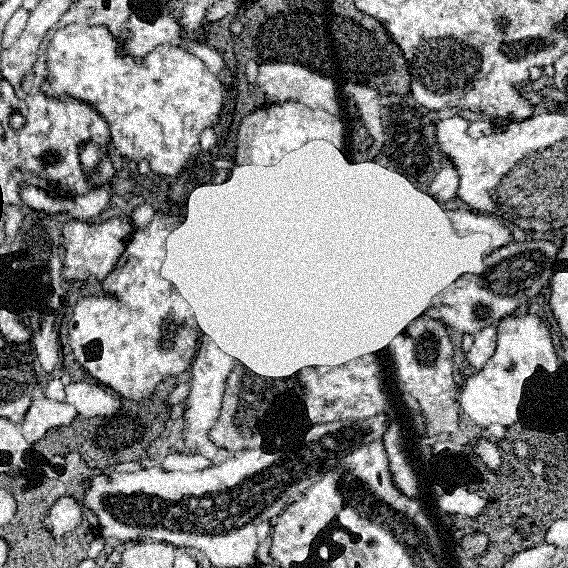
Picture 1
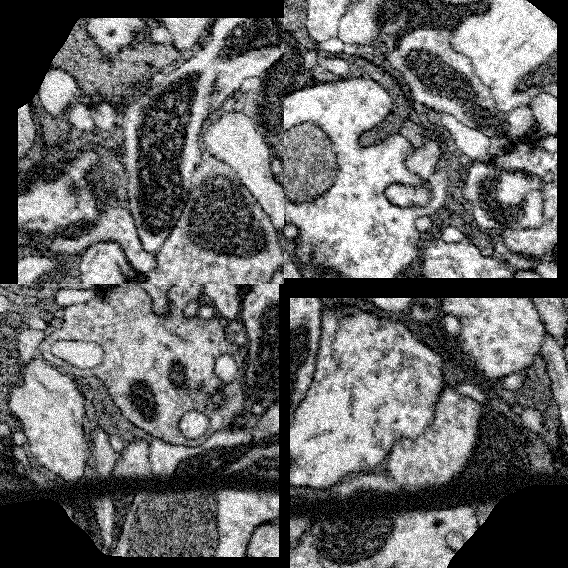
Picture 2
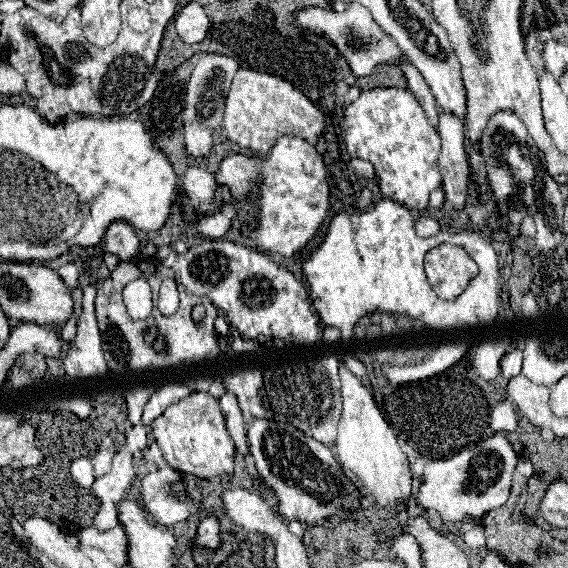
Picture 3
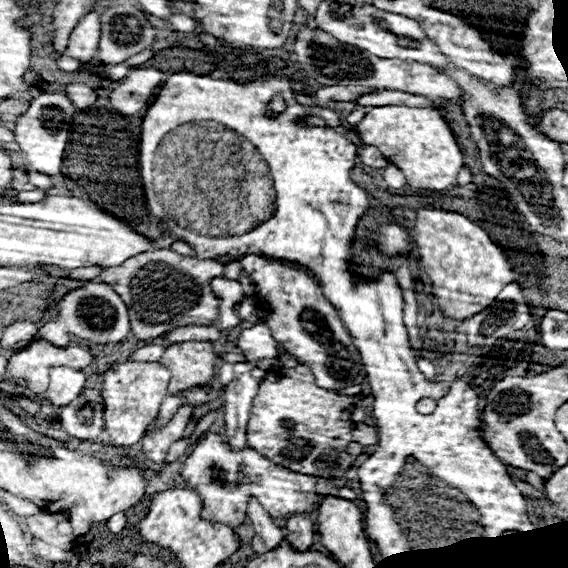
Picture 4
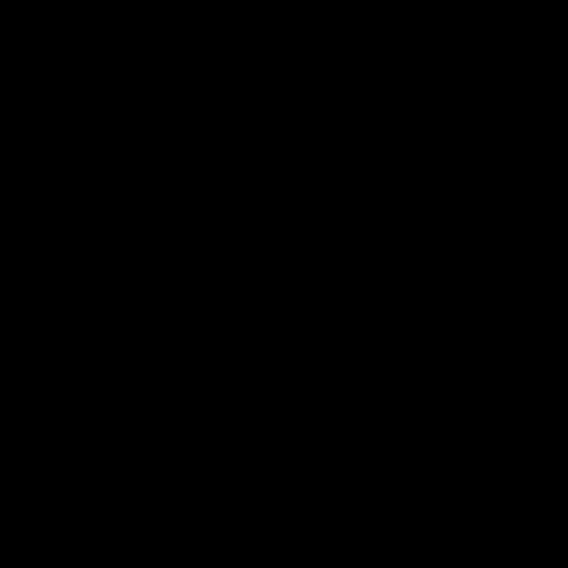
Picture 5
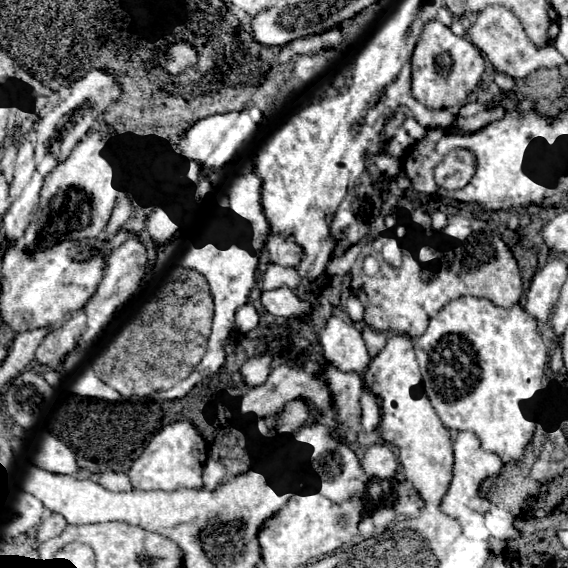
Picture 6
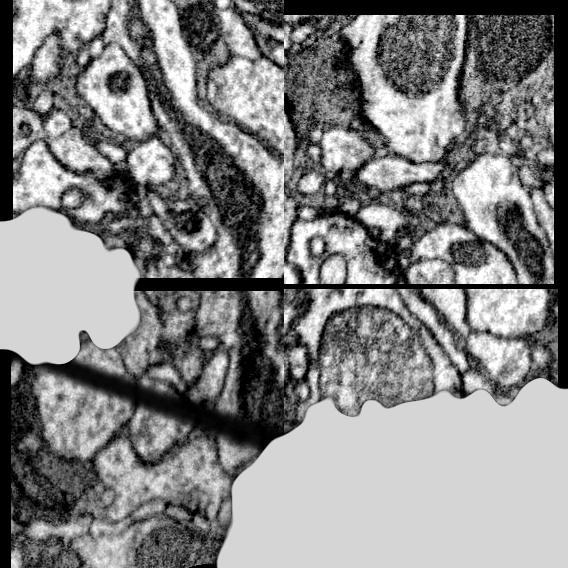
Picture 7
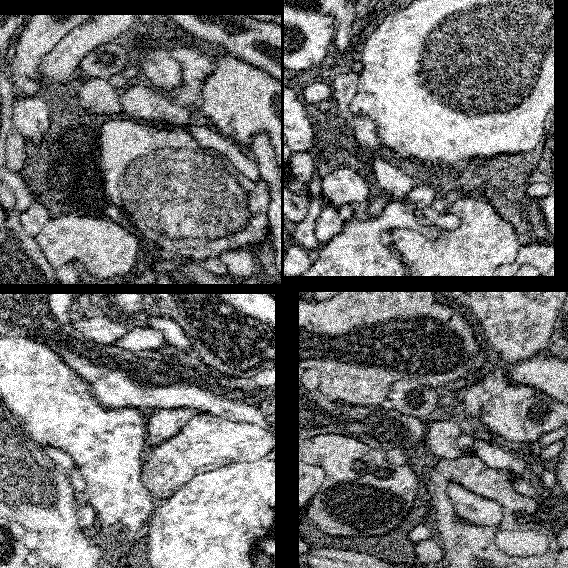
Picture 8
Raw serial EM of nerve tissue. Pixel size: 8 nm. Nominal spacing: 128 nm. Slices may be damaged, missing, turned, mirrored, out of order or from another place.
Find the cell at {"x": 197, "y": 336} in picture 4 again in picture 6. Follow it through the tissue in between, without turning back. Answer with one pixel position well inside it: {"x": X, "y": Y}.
{"x": 296, "y": 413}

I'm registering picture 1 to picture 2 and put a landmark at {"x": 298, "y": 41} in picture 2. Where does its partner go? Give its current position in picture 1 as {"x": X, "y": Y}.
{"x": 86, "y": 425}

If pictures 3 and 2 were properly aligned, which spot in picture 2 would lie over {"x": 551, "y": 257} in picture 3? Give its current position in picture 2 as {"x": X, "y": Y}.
{"x": 483, "y": 119}

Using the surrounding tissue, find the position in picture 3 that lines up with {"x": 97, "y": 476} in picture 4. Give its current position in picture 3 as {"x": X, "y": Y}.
{"x": 128, "y": 488}

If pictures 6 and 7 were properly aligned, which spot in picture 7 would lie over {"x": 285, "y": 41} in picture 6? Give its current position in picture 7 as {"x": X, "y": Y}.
{"x": 287, "y": 54}

